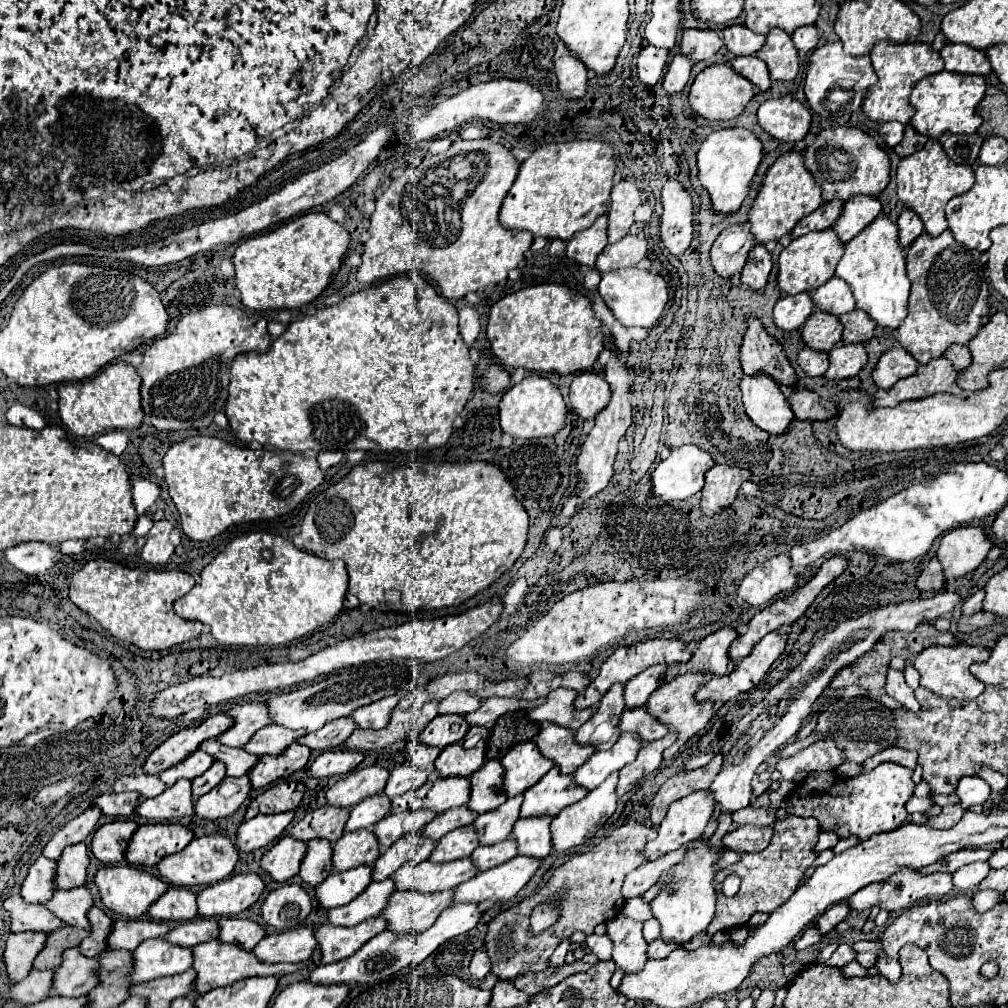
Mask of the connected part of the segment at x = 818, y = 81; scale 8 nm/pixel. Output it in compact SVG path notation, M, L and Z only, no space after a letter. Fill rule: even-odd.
M825 43L823 47L817 47L809 57L807 77L805 77L805 95L809 107L821 115L821 117L841 117L849 115L857 109L861 109L867 87L875 85L877 75L873 71L869 55L863 57L851 57L843 51L843 43Z

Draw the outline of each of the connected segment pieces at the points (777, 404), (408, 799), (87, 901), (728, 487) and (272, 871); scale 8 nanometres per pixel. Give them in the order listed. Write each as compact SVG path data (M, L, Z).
M743 375L739 389L743 395L745 411L757 427L769 433L787 431L789 421L793 419L793 411L777 381L771 381L771 377Z
M437 777L423 787L397 795L391 799L391 813L403 813L413 809L431 809L437 815L449 809L461 807L469 801L469 779L463 777Z
M85 887L55 889L53 897L45 903L45 907L51 913L55 913L63 923L79 929L89 929L87 911L91 905L93 905L91 893Z
M713 465L705 473L705 487L701 497L701 511L705 515L713 515L723 507L729 507L751 473L747 469L735 469L729 465Z
M285 835L261 857L261 871L265 871L277 883L289 881L299 873L299 863L305 851L307 843Z

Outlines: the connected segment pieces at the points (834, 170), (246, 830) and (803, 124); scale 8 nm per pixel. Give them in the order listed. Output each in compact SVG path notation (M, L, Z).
M831 127L823 129L813 145L805 149L805 167L823 189L823 199L847 201L853 195L877 197L889 183L889 157L877 141L857 127Z
M287 811L279 815L257 815L249 821L243 821L237 829L235 849L253 851L269 845L287 829L287 825L293 821L293 815L295 811Z
M767 99L759 107L759 125L775 139L795 143L801 141L811 127L811 111L797 99Z

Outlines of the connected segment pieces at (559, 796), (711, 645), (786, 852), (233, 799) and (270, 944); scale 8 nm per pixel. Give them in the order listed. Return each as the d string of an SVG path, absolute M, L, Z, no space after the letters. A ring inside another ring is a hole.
M553 767L539 783L523 793L521 817L533 815L559 815L571 803L581 801L587 795L587 789L575 785L571 775L561 775L559 767Z
M719 629L717 633L711 633L701 641L691 659L685 665L677 667L677 675L683 675L687 671L703 671L705 675L723 677L731 673L735 665L727 657L727 649L735 641L735 637L737 633L733 629Z
M789 815L783 821L775 823L775 833L771 843L759 851L759 853L739 853L741 859L739 863L723 869L721 873L715 875L715 881L721 885L721 881L729 875L735 873L741 877L741 889L737 895L733 897L725 897L721 891L717 893L717 909L715 909L715 917L709 923L705 933L695 935L685 947L689 951L699 949L703 945L711 943L711 937L717 931L727 931L739 925L745 925L747 919L755 913L755 911L765 911L769 913L771 909L775 909L777 905L781 905L793 891L795 887L799 887L799 881L805 877L805 871L815 863L817 859L817 837L821 833L819 821L815 817L797 817L797 815Z
M227 777L215 789L199 797L199 801L195 803L195 815L201 819L221 819L233 815L249 795L249 789L249 777Z
M297 927L285 933L267 935L255 945L253 953L263 963L299 963L307 961L315 949L315 937L311 927Z

